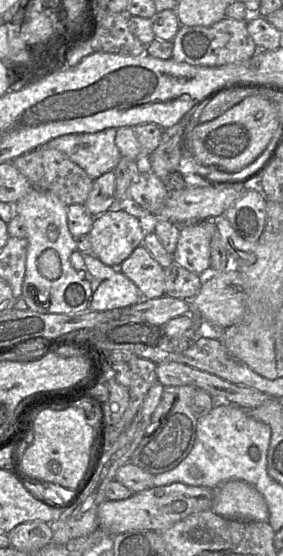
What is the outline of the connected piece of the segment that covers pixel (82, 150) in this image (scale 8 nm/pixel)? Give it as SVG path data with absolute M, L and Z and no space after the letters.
M116 128L95 133L73 133L54 138L37 149L56 149L81 167L93 180L118 165L121 154L116 146Z

